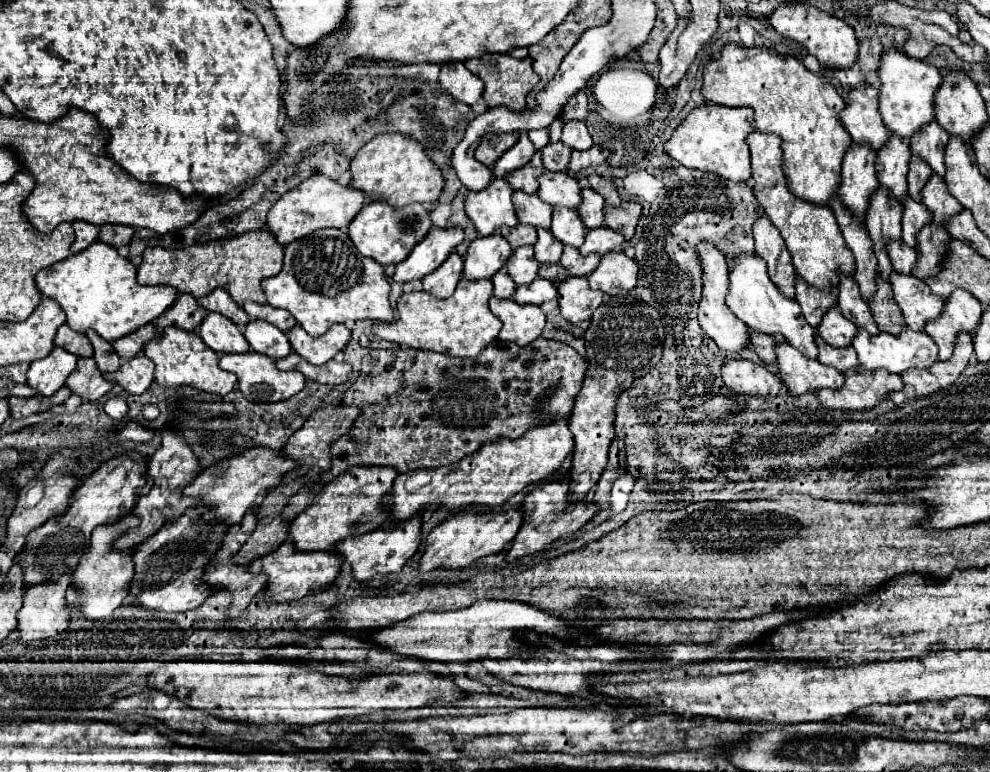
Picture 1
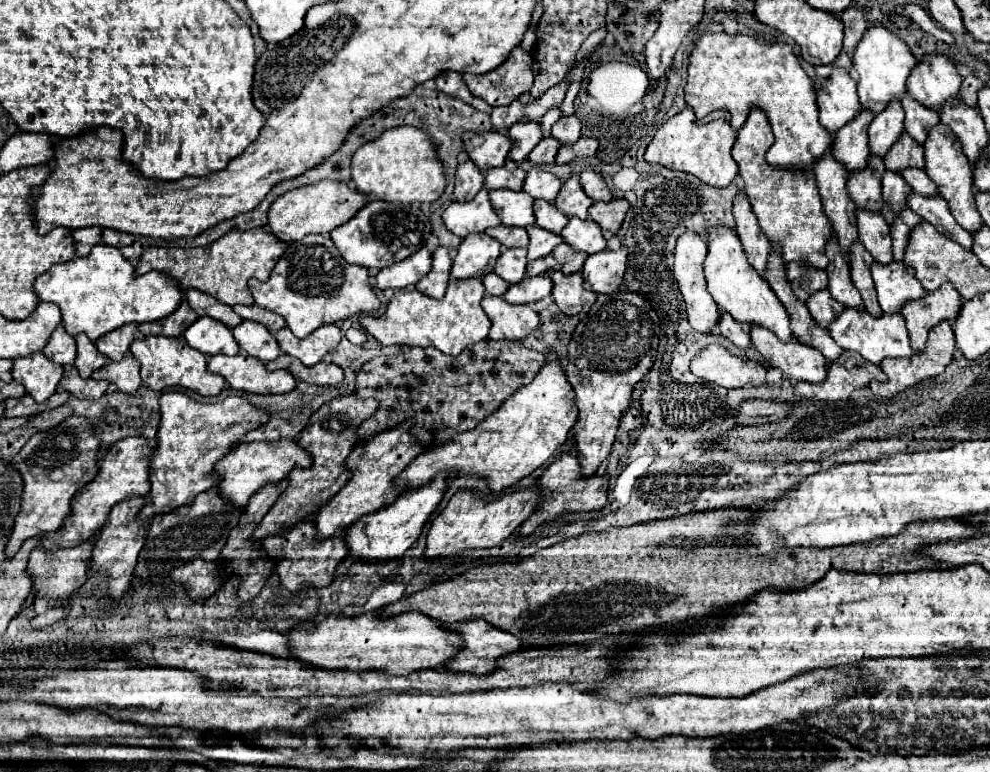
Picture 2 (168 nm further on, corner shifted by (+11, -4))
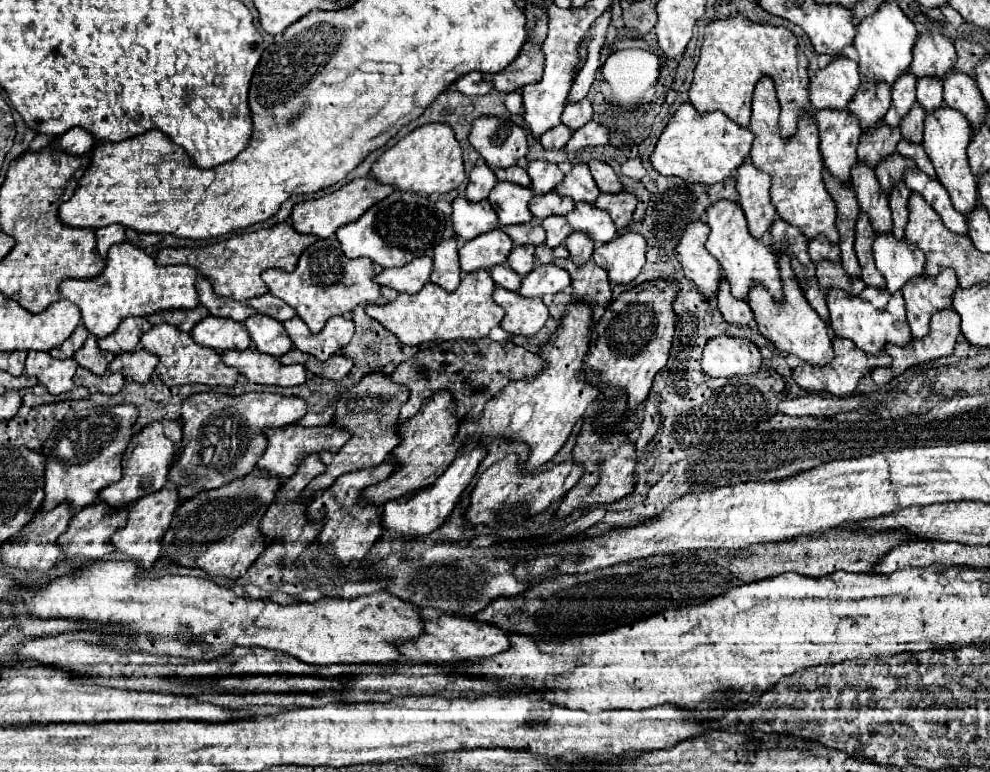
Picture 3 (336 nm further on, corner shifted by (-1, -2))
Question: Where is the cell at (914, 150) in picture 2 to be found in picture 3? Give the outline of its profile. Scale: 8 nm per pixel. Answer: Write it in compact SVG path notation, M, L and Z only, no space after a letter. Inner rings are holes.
M915 103L911 113L907 113L907 117L899 125L901 137L917 145L923 143L923 121L925 121L925 111L921 109L921 105Z

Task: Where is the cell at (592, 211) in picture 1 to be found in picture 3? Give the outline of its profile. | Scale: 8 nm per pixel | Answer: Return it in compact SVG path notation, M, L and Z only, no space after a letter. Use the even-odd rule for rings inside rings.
M579 163L579 165L573 165L571 173L563 179L563 183L557 185L557 193L563 197L571 197L575 203L585 201L593 205L601 191L589 173L589 167Z

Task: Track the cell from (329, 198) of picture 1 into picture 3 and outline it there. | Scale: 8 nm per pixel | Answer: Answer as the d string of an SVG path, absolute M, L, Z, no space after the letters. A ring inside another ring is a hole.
M371 177L353 179L353 181L345 183L341 189L337 189L337 191L325 195L325 197L297 203L293 207L293 211L291 211L291 223L293 223L297 233L311 233L311 235L327 239L331 235L335 235L335 231L339 227L343 227L343 225L347 225L351 221L357 221L371 205L383 201L391 193L393 193L391 185L381 185L375 179L371 179Z

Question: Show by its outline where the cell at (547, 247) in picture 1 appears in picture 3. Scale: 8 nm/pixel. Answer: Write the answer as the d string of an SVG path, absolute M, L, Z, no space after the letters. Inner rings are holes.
M559 215L545 217L543 219L543 229L547 231L547 241L545 241L547 247L561 245L573 233L573 229L567 225L567 219L559 217Z

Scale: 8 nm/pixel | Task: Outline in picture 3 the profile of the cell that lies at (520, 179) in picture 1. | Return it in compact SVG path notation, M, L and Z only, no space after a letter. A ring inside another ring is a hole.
M519 165L507 167L507 169L495 169L495 175L499 181L511 181L511 183L517 183L523 187L531 187L531 179L529 179L527 171Z

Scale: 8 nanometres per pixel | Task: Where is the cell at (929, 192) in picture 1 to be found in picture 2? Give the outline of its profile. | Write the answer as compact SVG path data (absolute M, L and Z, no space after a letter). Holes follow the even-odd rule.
M915 167L913 169L903 169L901 175L911 185L911 189L915 193L923 193L923 195L935 195L937 193L935 183L927 177L927 173L923 169L915 169Z

